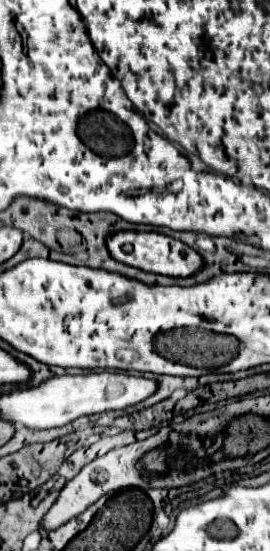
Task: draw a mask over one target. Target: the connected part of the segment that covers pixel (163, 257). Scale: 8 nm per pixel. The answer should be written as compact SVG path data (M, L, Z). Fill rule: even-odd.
M119 231L107 239L107 249L119 263L165 277L193 277L203 269L203 257L195 249L157 231Z

